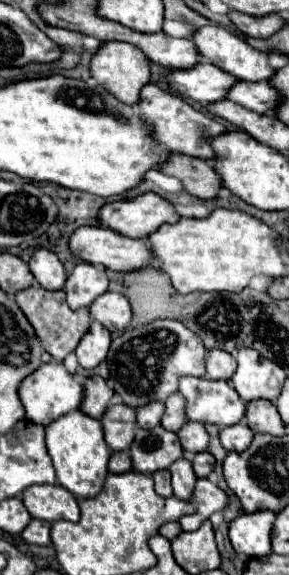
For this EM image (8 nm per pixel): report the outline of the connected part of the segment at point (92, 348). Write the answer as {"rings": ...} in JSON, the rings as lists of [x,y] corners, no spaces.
{"rings":[[[92,322],[90,330],[86,332],[86,338],[82,338],[82,342],[76,348],[76,356],[82,368],[96,368],[108,354],[110,348],[110,332],[100,324],[100,322]]]}

